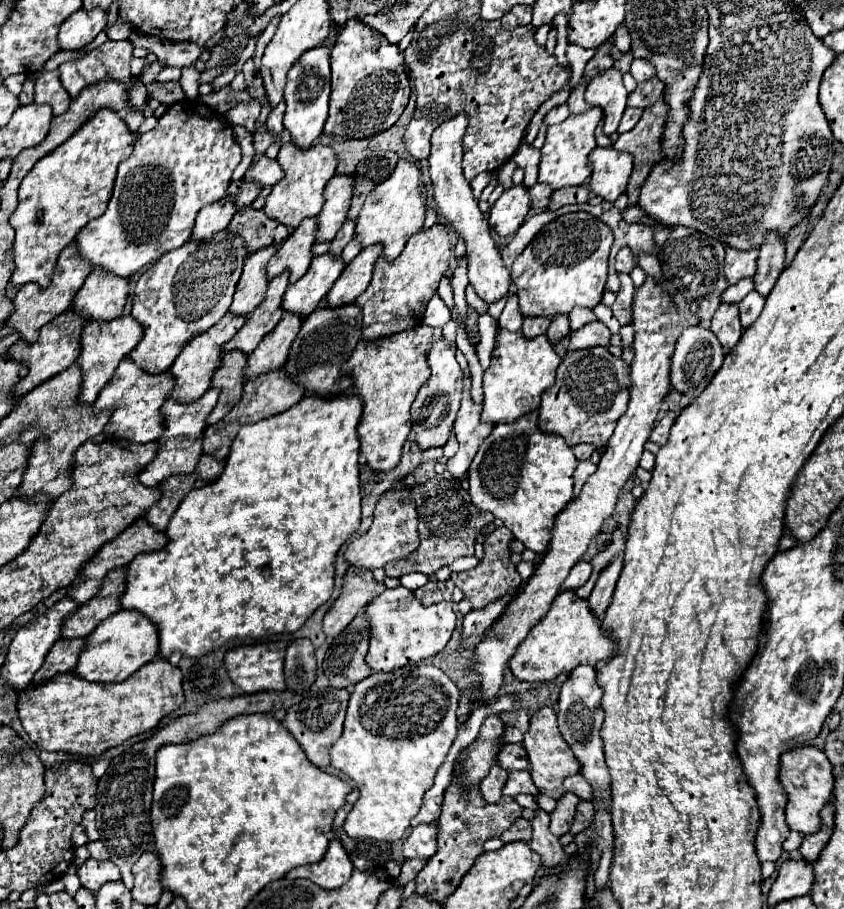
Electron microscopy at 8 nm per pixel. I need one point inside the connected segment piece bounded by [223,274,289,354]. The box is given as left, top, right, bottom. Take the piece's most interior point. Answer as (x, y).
(263, 319)

